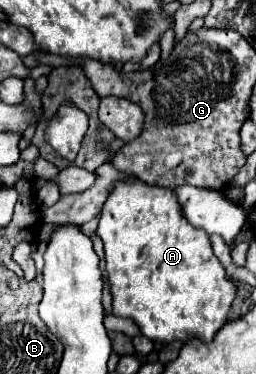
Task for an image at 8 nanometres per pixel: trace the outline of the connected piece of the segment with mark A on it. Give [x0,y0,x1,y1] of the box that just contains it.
[97,179,239,343]

